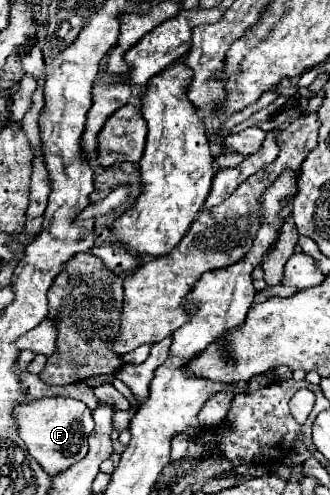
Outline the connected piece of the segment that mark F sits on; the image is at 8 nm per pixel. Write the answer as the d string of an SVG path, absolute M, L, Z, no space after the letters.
M42 398L20 406L16 410L16 418L18 434L26 442L28 454L42 466L42 470L46 470L46 474L60 474L86 456L88 436L94 430L94 420L92 410L84 402L72 398Z

